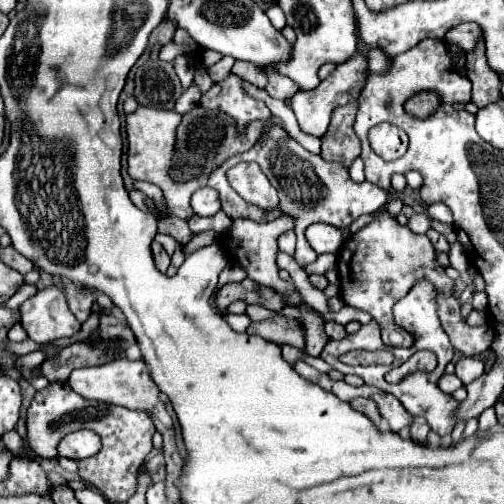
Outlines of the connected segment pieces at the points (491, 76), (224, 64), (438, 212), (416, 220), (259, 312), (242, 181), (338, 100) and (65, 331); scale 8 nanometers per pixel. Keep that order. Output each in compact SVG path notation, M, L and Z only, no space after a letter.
M483 37L477 41L475 49L471 53L465 53L467 63L467 77L473 83L473 103L477 107L485 107L493 101L499 101L501 97L501 79L499 75L487 65L487 57L485 57L485 41Z
M224 56L219 62L210 67L208 73L213 82L216 83L224 80L231 73L231 68L234 63L235 59Z
M431 203L427 205L427 213L431 219L437 219L445 225L453 225L453 217L451 217L451 211L443 205L443 203Z
M415 213L409 219L409 229L415 233L427 233L427 229L431 229L431 219L425 213Z
M247 305L245 315L247 315L251 321L261 321L261 319L269 319L269 317L273 317L275 313L269 311L269 309L263 309L261 305Z
M237 163L227 171L227 181L231 187L249 203L265 209L279 209L277 191L269 185L267 177L255 163Z
M355 51L355 57L347 59L347 63L339 63L331 75L321 81L317 85L317 89L311 89L311 91L299 91L295 93L289 103L291 103L291 109L299 121L299 127L305 131L305 133L311 133L315 137L323 137L327 127L329 127L329 119L331 119L331 113L337 105L347 105L351 101L357 101L363 85L365 85L365 79L367 79L367 65L369 61L365 59L365 55L361 51Z
M47 287L21 305L21 325L29 339L37 343L71 337L81 329L81 323L67 309L63 291L57 287Z

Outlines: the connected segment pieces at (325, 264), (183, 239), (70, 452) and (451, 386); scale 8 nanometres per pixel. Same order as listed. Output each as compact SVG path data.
M323 253L323 255L317 255L317 261L311 263L311 265L305 265L303 269L311 275L311 273L317 273L317 275L325 275L329 269L335 269L335 261L337 261L337 255L335 253Z
M171 217L169 219L169 229L165 231L169 233L173 239L177 239L179 243L187 243L191 239L191 229L187 225L187 221L179 219L179 217Z
M73 431L69 435L65 435L61 439L61 443L57 445L57 451L61 457L69 457L69 459L85 459L95 455L101 449L101 439L97 433L93 431Z
M453 373L453 375L445 375L439 385L441 385L441 389L443 389L445 393L453 393L453 391L457 391L459 387L463 387L463 381L459 381L459 377Z

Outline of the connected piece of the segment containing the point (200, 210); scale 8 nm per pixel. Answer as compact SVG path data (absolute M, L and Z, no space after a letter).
M203 187L191 195L191 207L193 207L193 213L199 217L215 215L221 209L219 193L215 193L215 189L211 187Z

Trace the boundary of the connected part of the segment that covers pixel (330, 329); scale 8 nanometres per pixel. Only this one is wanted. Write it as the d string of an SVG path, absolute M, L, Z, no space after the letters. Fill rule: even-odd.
M333 321L324 325L324 331L332 340L342 340L347 335L344 326Z

